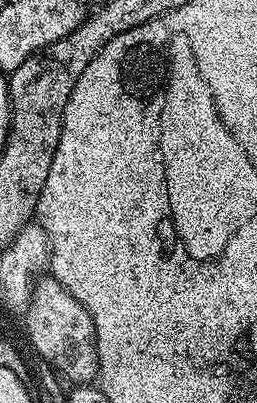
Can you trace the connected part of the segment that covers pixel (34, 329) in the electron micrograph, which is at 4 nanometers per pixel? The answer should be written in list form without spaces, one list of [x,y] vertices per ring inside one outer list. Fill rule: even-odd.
[[[51,275],[37,280],[28,308],[23,310],[24,329],[28,332],[28,341],[32,349],[44,361],[49,361],[60,373],[65,373],[72,383],[92,383],[100,372],[96,336],[90,311],[66,291],[62,283]]]

